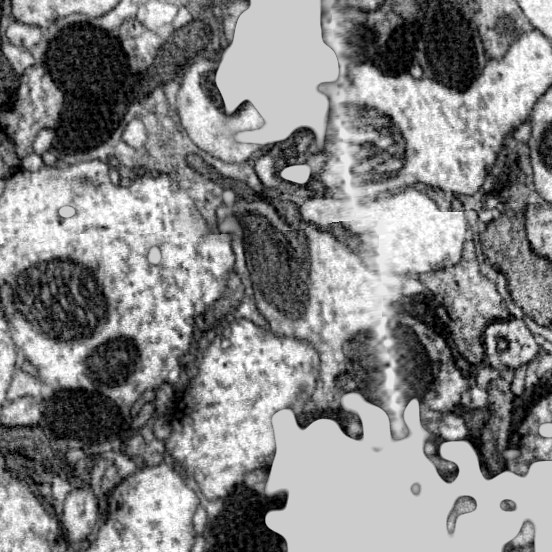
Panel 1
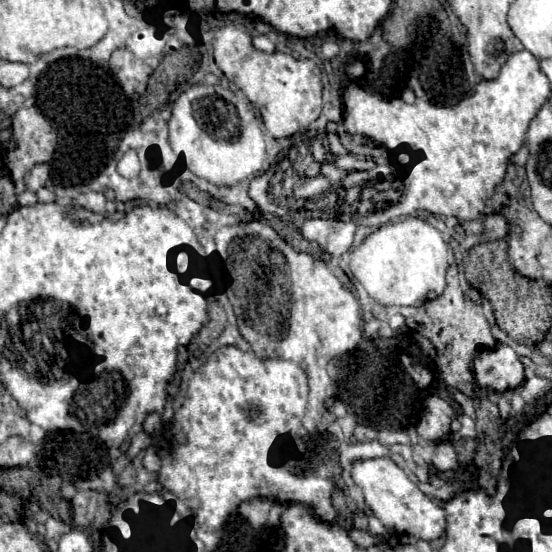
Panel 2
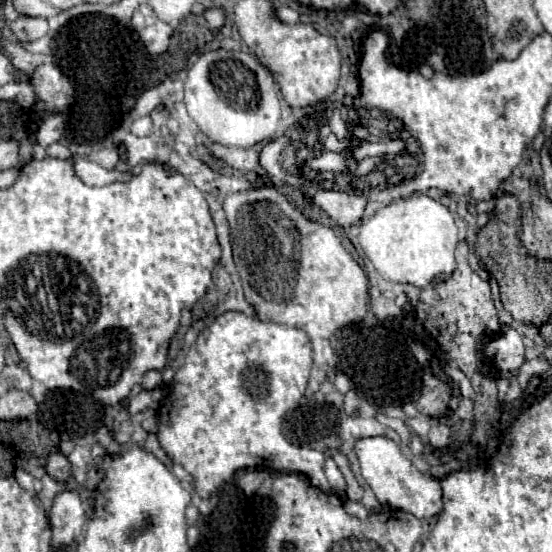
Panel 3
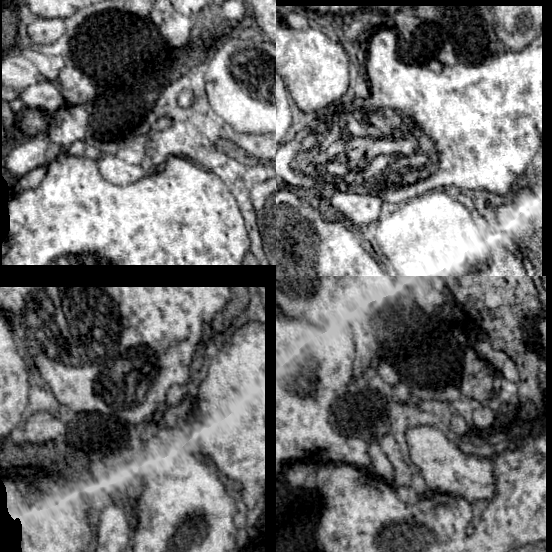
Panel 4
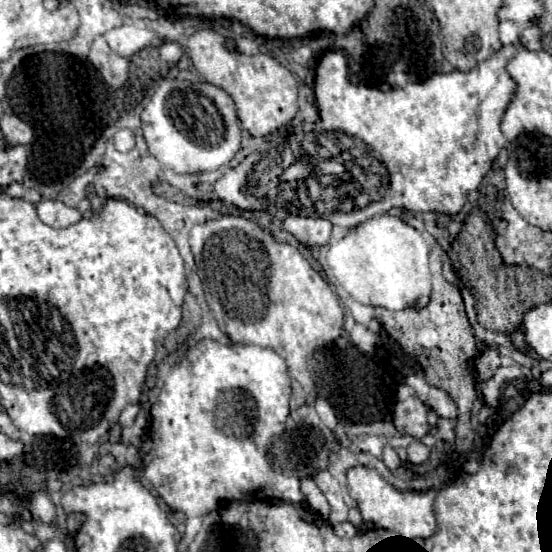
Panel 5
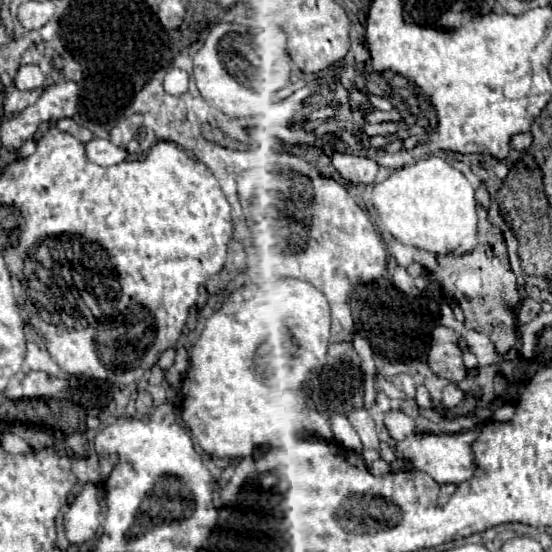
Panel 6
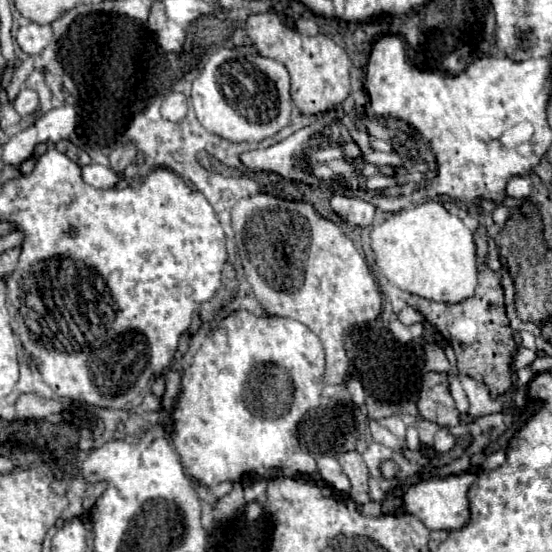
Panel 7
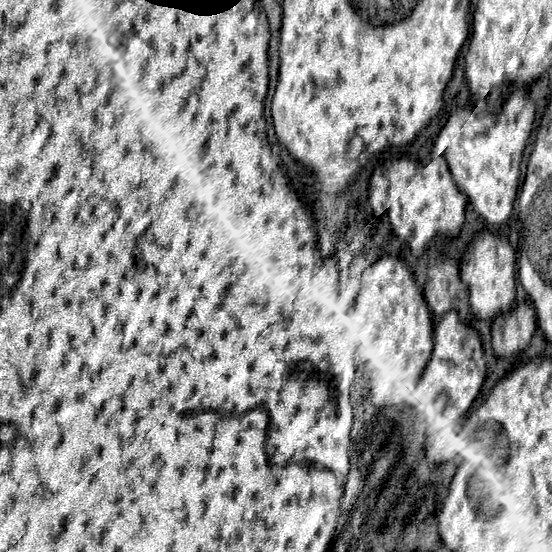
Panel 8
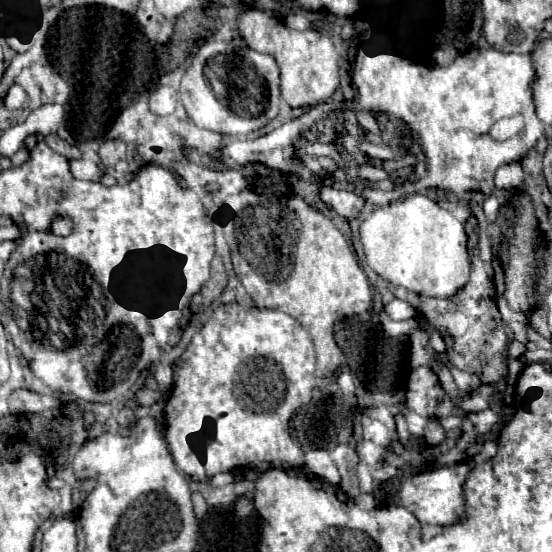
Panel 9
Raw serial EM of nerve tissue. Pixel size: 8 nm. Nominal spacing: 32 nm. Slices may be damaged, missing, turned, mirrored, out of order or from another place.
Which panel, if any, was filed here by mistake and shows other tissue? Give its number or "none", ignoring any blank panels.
8

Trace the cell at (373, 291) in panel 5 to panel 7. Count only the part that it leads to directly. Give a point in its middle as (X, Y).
(423, 250)

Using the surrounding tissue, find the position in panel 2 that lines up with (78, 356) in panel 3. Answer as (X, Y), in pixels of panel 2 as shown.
(76, 399)

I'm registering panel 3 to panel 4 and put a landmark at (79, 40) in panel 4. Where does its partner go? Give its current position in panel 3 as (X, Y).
(59, 40)

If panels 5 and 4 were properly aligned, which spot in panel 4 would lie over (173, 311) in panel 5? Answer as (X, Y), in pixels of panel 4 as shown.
(220, 291)

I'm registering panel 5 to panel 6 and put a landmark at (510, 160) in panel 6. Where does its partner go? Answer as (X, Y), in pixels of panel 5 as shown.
(463, 214)

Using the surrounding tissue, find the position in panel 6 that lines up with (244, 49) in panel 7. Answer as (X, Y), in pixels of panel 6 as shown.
(246, 21)

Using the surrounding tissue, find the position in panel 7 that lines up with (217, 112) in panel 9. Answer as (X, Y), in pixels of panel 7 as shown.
(228, 118)

